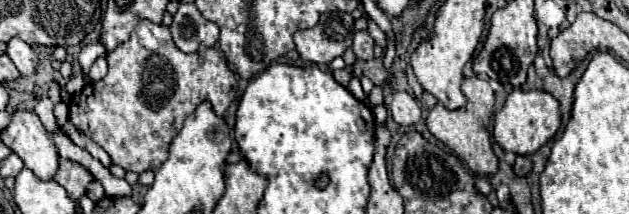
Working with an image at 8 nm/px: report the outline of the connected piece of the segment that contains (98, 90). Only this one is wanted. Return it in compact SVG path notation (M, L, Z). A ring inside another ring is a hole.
M148 20L140 24L148 24L158 46L144 48L134 30L128 42L122 42L106 54L108 74L98 82L86 84L68 104L70 122L100 144L116 166L136 174L158 170L166 162L172 140L180 134L184 120L198 104L210 102L214 114L224 118L238 90L234 72L214 48L184 54L176 48L164 24L152 24Z

